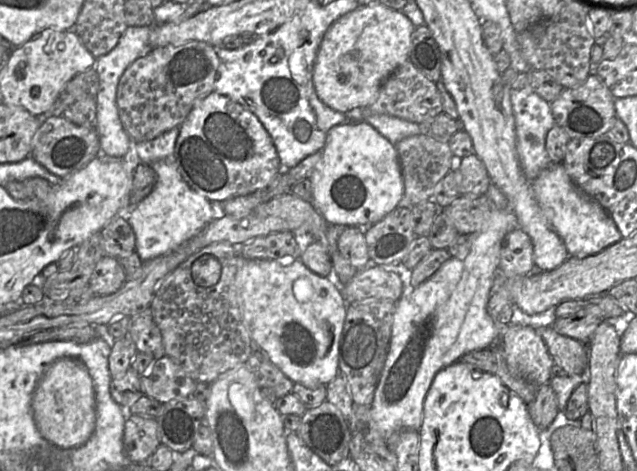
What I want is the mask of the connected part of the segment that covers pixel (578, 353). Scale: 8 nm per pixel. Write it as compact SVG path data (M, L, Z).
M552 327L539 328L537 334L543 339L554 362L561 365L568 375L583 375L589 369L589 346L557 333Z

